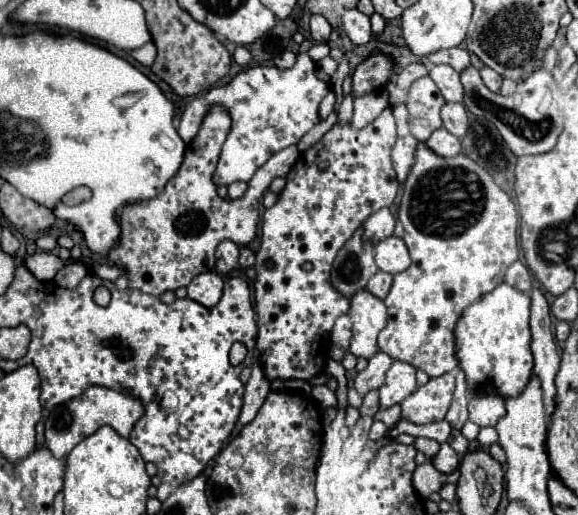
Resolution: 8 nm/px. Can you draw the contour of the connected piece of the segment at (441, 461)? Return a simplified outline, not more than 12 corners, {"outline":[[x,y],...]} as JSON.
{"outline":[[443,442],[431,464],[441,474],[453,474],[459,454]]}

